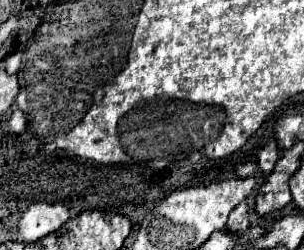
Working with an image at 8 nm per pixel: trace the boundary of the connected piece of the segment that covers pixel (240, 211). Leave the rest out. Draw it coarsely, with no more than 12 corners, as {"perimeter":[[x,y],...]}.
{"perimeter":[[239,203],[227,221],[227,229],[249,229],[249,207]]}

